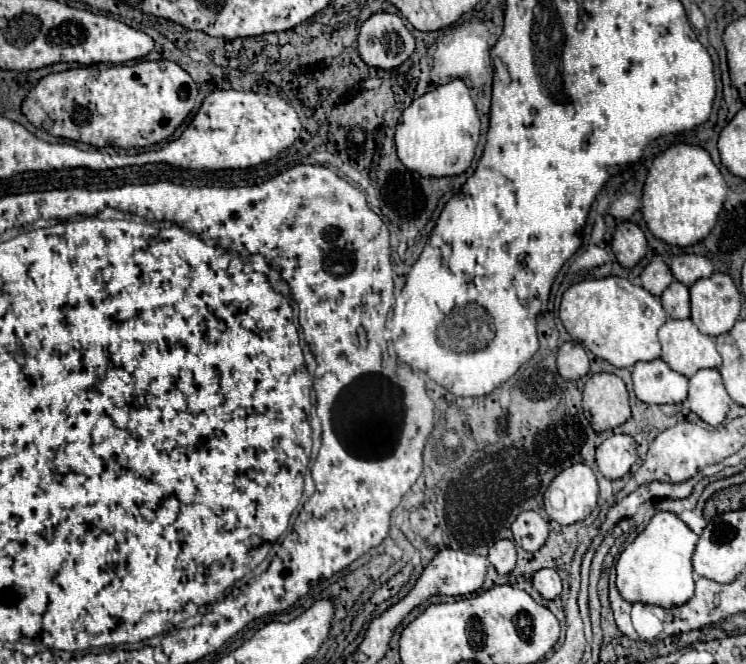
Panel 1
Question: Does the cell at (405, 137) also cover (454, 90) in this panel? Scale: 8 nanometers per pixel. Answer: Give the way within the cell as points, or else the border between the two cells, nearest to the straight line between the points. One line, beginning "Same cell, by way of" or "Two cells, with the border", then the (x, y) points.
Same cell, by way of (439, 123)

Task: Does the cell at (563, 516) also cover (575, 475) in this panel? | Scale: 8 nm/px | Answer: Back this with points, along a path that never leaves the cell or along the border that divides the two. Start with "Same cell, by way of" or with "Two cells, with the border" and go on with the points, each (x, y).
Same cell, by way of (565, 516)

